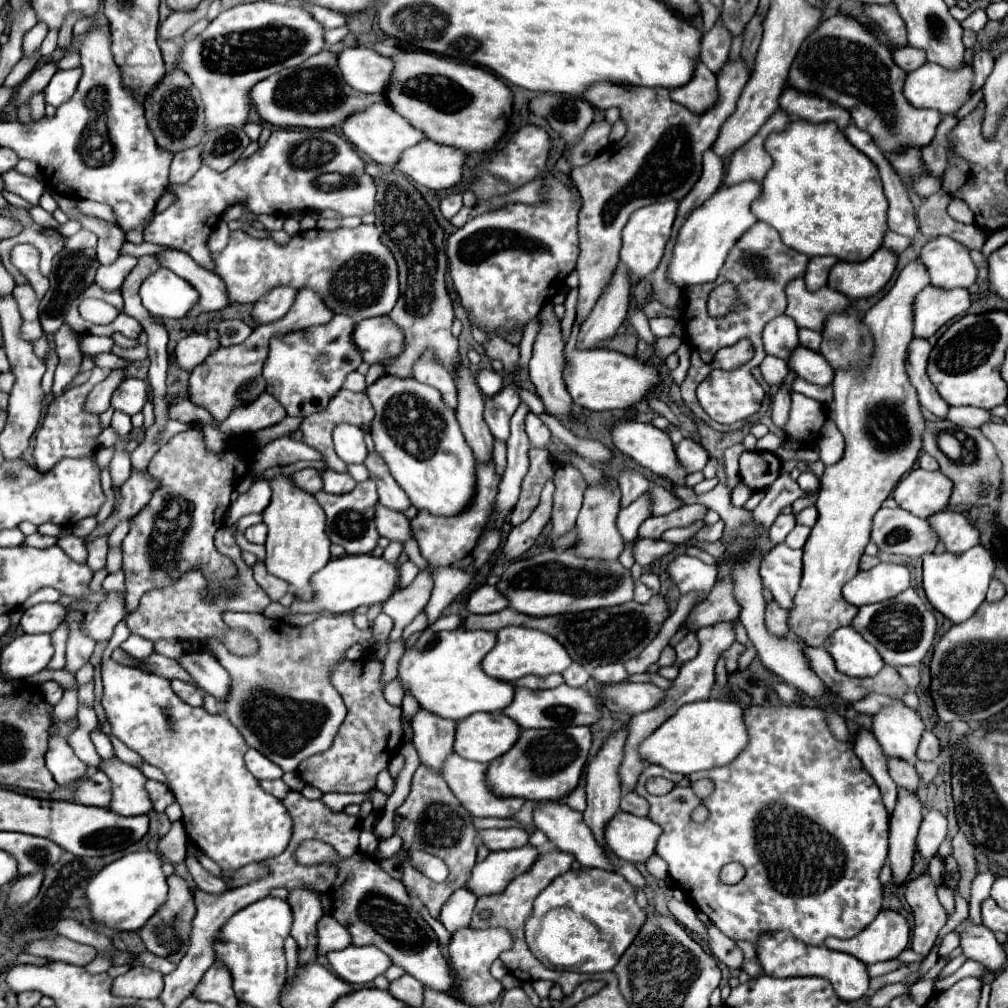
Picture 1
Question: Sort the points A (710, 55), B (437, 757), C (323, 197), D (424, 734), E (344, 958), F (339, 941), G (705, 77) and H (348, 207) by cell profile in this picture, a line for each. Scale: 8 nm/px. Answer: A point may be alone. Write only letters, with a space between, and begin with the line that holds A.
A
B D
C H
E
F
G

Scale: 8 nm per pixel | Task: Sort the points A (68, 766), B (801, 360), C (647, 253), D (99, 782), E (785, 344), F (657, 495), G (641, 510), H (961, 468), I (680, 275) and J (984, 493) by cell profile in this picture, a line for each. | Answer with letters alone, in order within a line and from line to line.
A
B
C
D
E
F
G
H J
I

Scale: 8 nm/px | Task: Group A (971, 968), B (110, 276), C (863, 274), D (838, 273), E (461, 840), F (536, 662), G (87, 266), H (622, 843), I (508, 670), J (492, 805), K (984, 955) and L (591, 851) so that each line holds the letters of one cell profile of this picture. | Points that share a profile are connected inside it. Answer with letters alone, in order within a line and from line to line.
A
B
C D
E
F I
G
H
J
K
L

